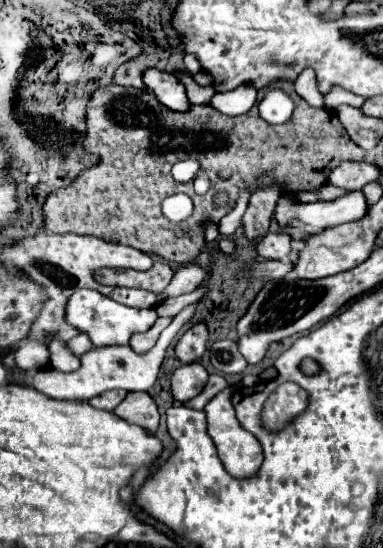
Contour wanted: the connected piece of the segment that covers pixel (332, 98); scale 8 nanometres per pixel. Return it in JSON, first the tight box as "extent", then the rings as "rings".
{"extent":[324,86,364,108],"rings":[[[336,86],[336,88],[330,88],[330,92],[326,92],[324,96],[324,104],[326,108],[338,108],[340,104],[350,104],[354,108],[362,108],[364,100],[360,100],[360,96],[352,96],[350,92],[344,92],[344,88]]]}

